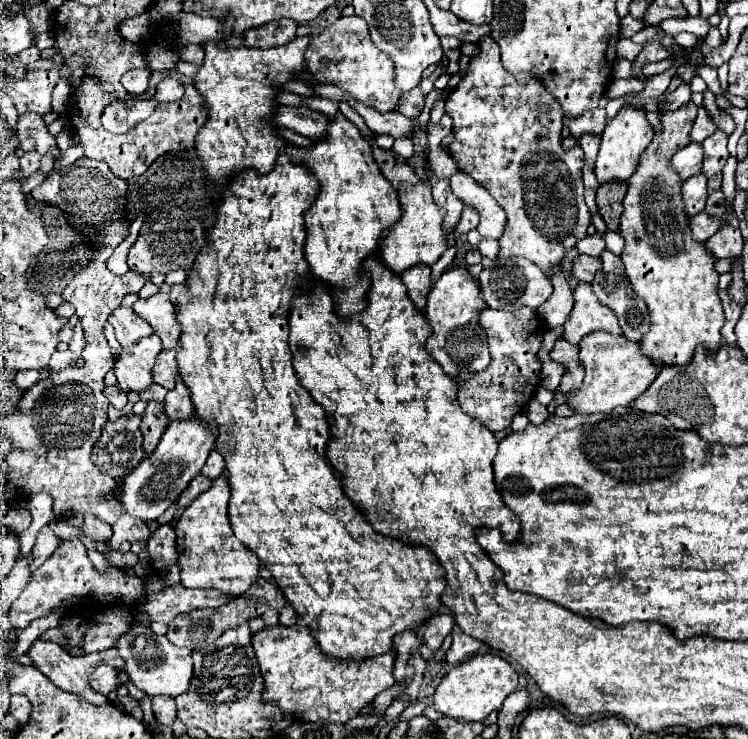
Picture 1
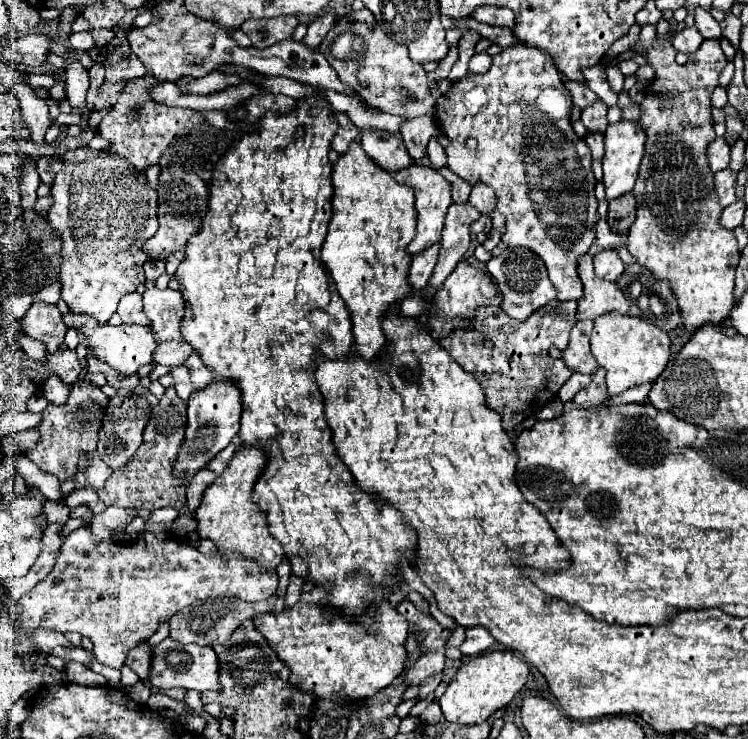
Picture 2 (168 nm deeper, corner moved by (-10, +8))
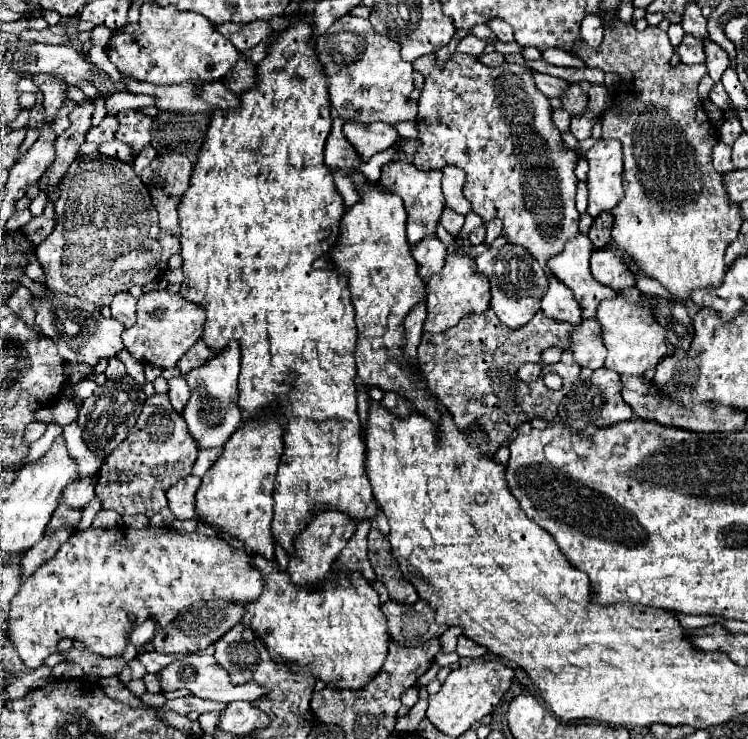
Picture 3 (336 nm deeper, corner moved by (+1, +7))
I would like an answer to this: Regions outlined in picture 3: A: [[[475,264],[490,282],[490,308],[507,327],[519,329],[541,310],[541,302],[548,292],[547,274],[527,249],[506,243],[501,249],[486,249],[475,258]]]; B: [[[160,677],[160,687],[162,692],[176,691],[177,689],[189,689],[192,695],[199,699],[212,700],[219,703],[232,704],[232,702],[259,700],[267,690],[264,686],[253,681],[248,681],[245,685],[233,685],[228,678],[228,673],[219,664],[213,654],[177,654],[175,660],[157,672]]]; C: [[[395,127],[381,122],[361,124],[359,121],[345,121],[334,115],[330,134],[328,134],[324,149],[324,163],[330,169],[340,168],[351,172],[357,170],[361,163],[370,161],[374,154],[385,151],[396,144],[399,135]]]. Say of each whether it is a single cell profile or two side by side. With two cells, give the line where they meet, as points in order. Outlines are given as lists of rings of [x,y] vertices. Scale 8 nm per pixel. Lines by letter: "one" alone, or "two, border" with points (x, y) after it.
A: one
B: one
C: two, border (345, 122), (342, 126), (343, 135), (355, 148), (361, 162)

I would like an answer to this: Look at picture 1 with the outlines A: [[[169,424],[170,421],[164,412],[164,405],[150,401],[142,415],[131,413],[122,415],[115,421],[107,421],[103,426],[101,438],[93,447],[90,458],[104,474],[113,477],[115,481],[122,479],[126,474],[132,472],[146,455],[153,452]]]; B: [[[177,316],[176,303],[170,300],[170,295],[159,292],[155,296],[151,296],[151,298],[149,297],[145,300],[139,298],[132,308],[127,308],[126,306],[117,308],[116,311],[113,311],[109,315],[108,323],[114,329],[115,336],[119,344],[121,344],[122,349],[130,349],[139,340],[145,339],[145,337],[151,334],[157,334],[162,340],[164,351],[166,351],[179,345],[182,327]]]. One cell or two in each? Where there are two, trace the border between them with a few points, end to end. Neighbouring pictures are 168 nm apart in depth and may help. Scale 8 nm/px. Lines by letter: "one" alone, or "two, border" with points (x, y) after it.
A: two, border (140, 415), (139, 428), (143, 438), (142, 447), (146, 454)
B: two, border (132, 306), (148, 323), (154, 333)

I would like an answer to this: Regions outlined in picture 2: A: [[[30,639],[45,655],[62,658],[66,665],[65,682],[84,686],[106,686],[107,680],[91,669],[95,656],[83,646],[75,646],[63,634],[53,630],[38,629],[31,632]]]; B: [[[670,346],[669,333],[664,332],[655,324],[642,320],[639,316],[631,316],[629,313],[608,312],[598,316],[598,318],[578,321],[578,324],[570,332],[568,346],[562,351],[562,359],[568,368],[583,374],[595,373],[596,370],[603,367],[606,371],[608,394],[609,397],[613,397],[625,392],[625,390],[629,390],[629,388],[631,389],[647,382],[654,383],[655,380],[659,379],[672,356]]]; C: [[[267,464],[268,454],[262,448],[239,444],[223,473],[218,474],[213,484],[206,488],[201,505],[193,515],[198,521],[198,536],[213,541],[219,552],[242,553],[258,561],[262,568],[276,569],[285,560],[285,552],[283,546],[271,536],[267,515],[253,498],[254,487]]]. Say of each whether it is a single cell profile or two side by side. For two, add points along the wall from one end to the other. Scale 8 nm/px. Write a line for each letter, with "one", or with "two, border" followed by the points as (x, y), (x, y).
A: two, border (65, 663), (68, 660), (77, 661), (89, 669)
B: two, border (594, 319), (590, 331), (589, 348), (592, 356), (600, 366)
C: one

